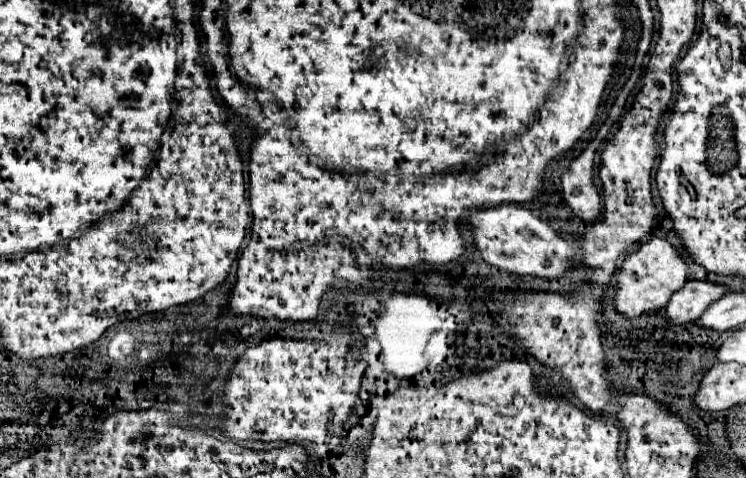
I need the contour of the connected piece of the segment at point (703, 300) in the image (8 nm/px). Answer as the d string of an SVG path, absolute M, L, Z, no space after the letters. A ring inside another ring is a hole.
M689 280L683 290L675 292L671 304L665 306L669 322L685 324L689 320L699 318L713 302L729 294L727 286L719 286L705 280Z

